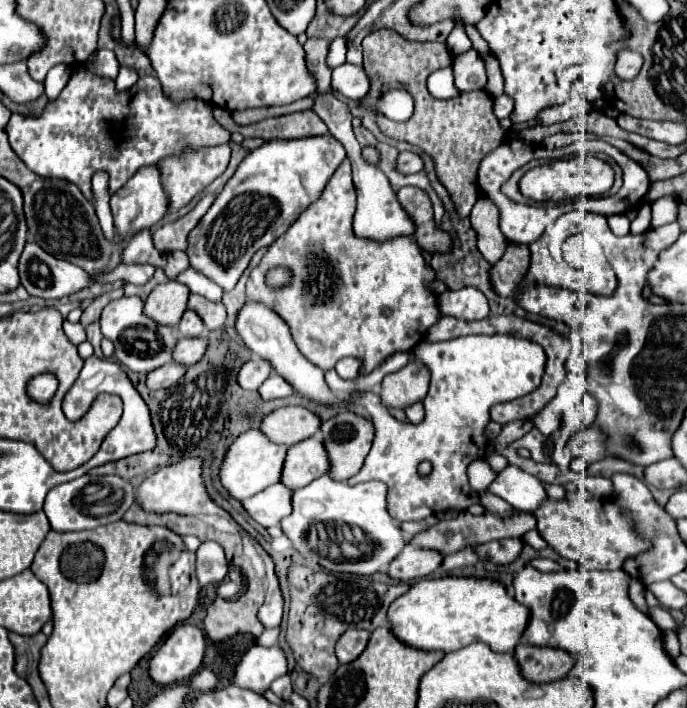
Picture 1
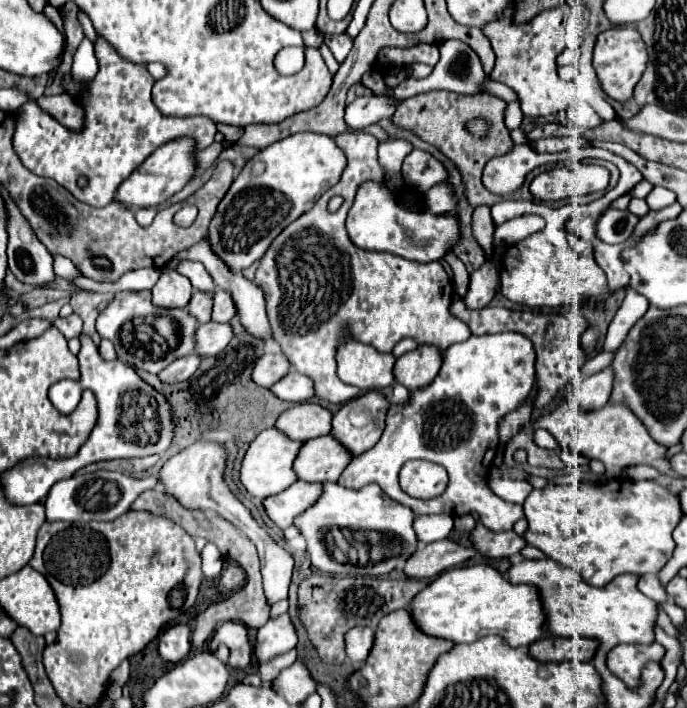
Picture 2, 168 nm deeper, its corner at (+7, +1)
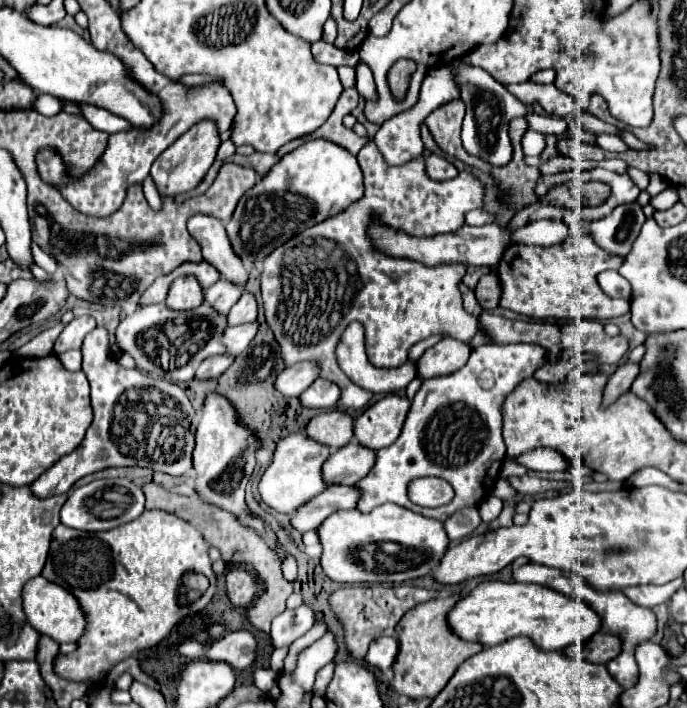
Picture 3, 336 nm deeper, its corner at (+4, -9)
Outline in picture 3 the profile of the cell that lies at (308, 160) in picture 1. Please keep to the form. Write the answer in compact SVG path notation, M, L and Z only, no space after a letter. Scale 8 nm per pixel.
M326 139L308 141L284 155L252 189L248 189L226 225L234 253L246 263L264 261L292 235L340 213L364 193L362 171L352 153Z

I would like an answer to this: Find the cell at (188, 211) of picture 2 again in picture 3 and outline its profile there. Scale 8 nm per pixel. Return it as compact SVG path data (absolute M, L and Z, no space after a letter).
M194 215L188 219L188 231L200 243L204 261L212 263L222 279L228 279L230 283L244 289L248 281L248 271L234 255L224 225L214 217Z

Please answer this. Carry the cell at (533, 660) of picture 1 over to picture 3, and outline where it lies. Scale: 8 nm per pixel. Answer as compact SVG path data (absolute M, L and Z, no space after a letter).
M596 633L590 637L590 641L582 643L582 645L570 645L564 649L566 657L582 657L588 663L596 663L596 665L604 665L608 663L612 657L616 657L620 653L620 639L614 635L604 635L604 633Z

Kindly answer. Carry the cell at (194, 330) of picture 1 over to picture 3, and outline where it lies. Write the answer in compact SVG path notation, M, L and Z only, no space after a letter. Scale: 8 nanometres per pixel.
M220 279L212 287L208 287L208 291L204 291L204 303L208 303L220 315L226 315L230 307L236 303L236 299L240 299L240 295L240 287L228 283L226 279Z

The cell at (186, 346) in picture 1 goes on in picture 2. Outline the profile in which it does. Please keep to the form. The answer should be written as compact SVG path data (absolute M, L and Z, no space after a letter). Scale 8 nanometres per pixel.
M209 321L205 325L199 325L197 329L197 353L201 357L211 357L221 353L229 341L233 339L233 327L229 323L215 323Z

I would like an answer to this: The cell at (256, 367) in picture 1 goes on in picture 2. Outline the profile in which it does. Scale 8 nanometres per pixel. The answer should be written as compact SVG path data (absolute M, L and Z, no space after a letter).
M265 353L257 359L255 369L253 369L253 381L261 387L271 387L275 385L285 373L289 373L289 359L283 353Z

